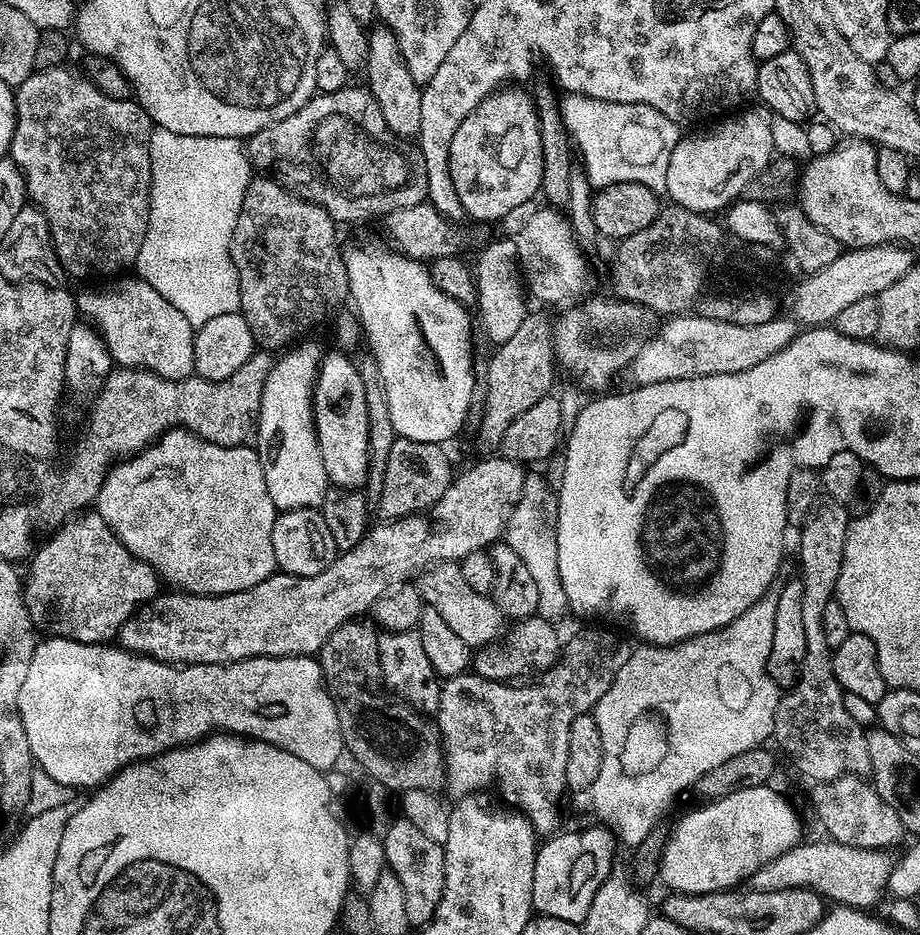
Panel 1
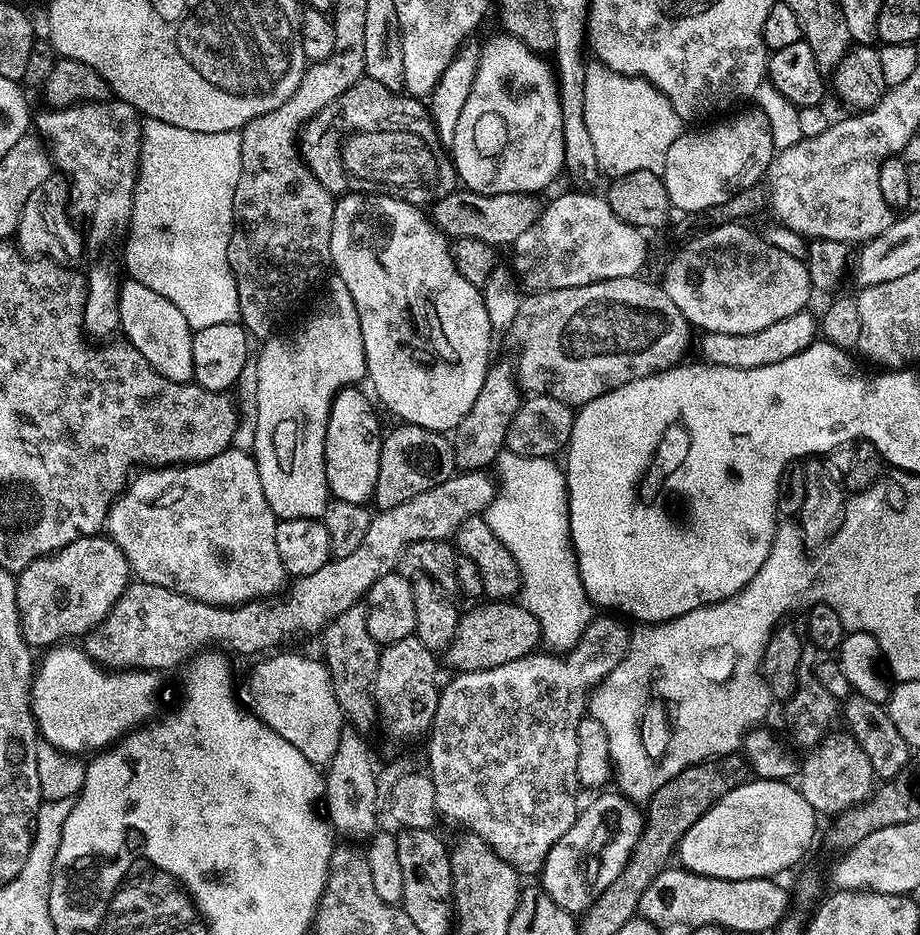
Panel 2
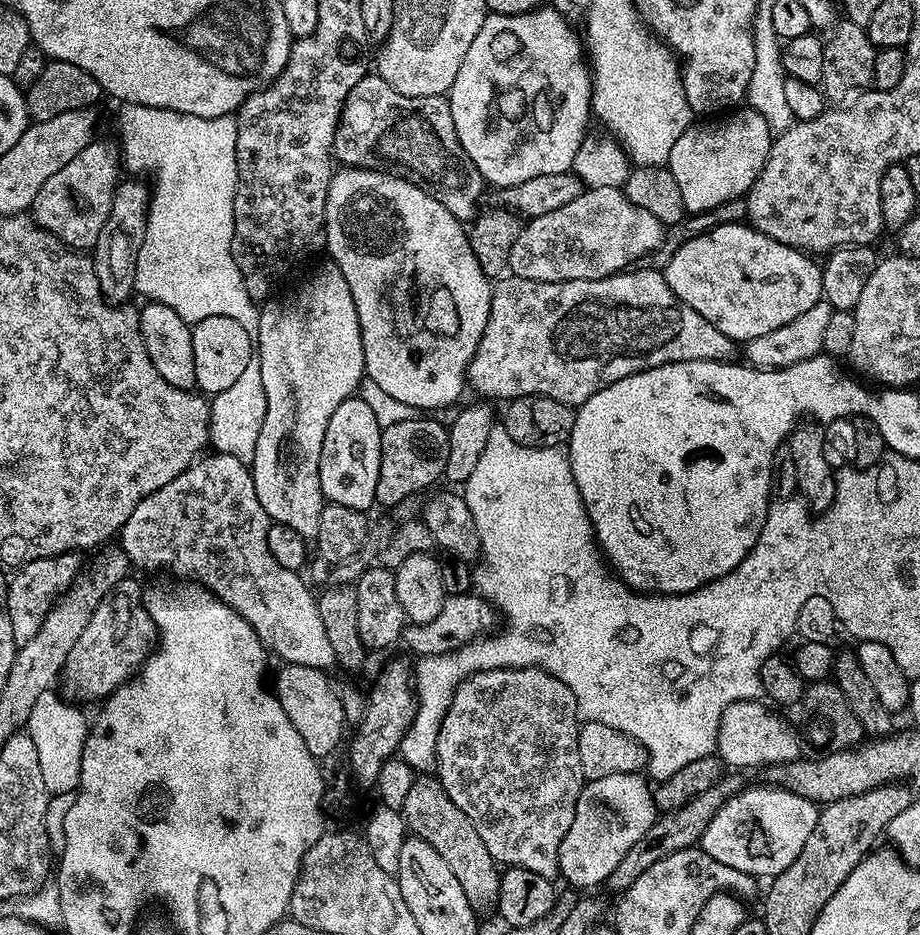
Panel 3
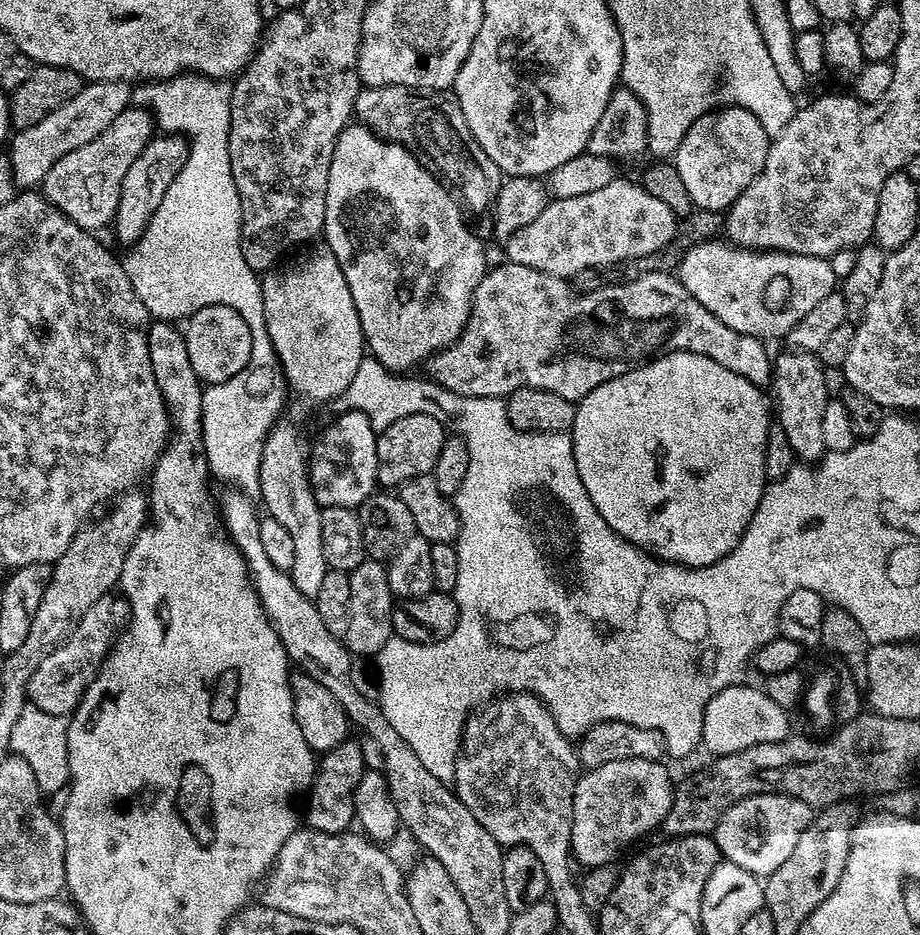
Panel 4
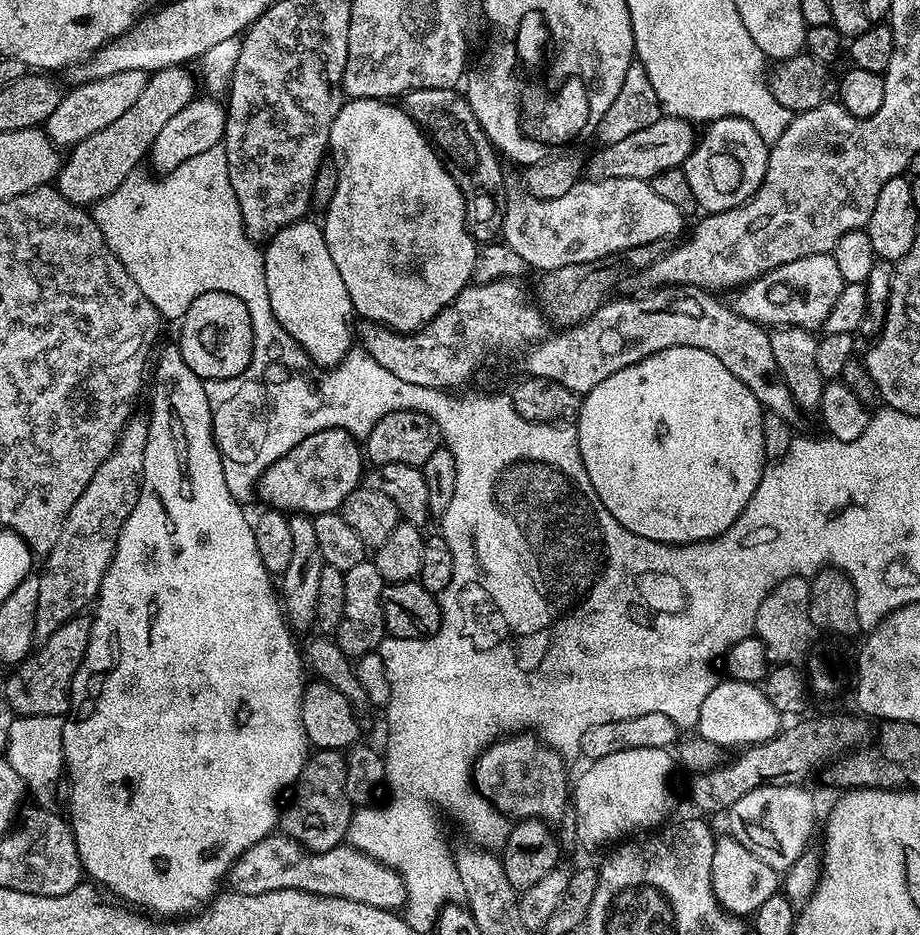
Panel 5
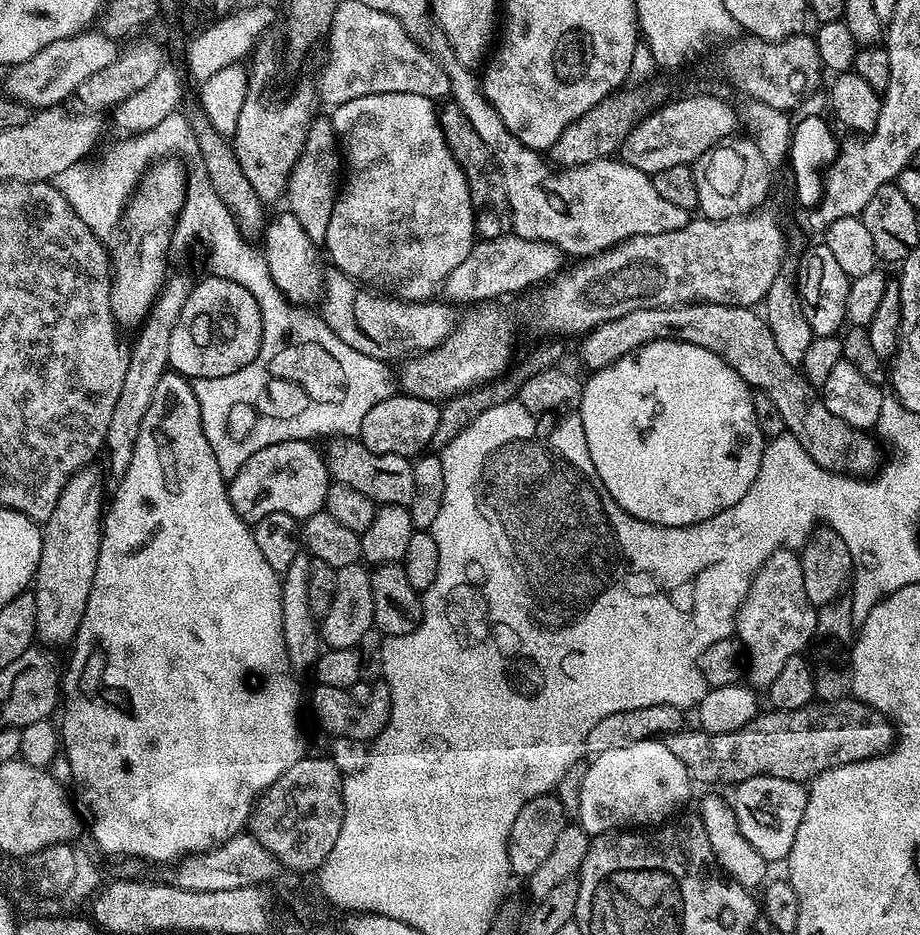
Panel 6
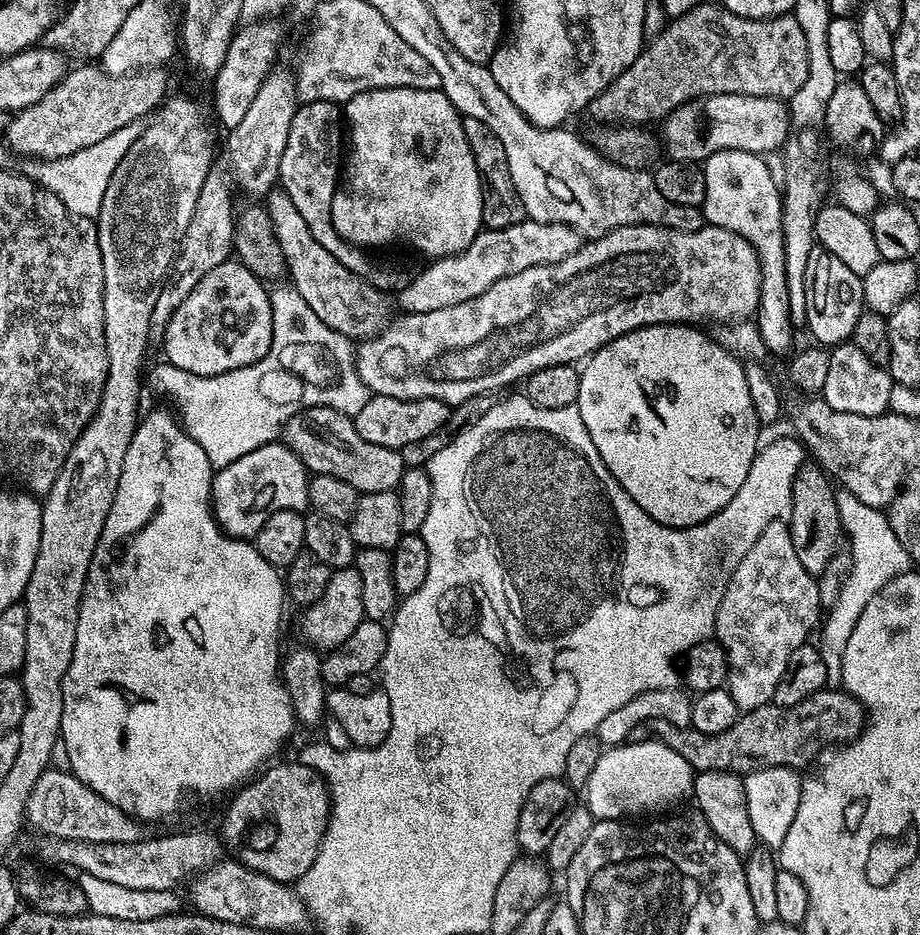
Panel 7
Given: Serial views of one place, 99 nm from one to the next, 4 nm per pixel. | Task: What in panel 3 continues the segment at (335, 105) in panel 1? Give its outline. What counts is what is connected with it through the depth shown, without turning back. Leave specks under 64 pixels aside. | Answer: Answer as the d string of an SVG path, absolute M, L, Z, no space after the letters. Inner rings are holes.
M369 74L362 78L362 82L358 82L358 86L354 86L354 90L350 90L350 94L346 98L344 108L340 111L340 121L336 127L336 133L334 134L334 142L332 143L332 155L341 165L349 168L363 168L369 163L368 152L376 160L389 160L390 163L396 164L400 160L400 164L405 168L405 173L411 174L413 177L419 178L425 185L430 187L430 191L435 196L438 202L442 202L442 206L446 206L446 210L450 210L450 214L454 214L457 220L461 222L471 222L476 219L478 215L478 209L481 207L480 195L486 191L486 185L482 174L478 170L478 166L474 166L474 162L470 162L470 158L466 154L466 150L462 150L462 142L458 138L458 130L456 129L456 113L452 111L452 105L444 96L431 96L430 98L410 98L409 96L403 96L398 94L398 90L394 90L394 86L390 86L385 80L378 74Z

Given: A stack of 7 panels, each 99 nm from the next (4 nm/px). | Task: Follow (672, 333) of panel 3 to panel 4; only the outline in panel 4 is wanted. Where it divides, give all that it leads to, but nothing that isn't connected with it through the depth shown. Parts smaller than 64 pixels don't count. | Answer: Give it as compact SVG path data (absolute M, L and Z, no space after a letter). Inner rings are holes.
M503 263L498 265L497 268L489 267L483 278L478 282L478 286L472 295L472 314L464 324L464 331L461 332L458 339L449 348L443 348L441 352L437 352L427 361L427 375L454 394L506 398L510 393L516 392L522 387L541 388L547 392L558 394L567 400L579 402L586 394L590 394L590 390L602 386L602 382L606 382L615 376L621 376L620 364L616 364L616 360L636 360L636 356L643 356L644 359L648 360L669 352L702 354L706 358L718 362L718 366L724 366L726 370L734 370L734 374L738 374L749 384L771 385L773 361L770 356L768 360L768 352L764 349L767 348L765 341L750 334L738 334L738 330L730 330L730 326L726 326L726 322L718 322L718 318L714 318L714 314L708 316L710 310L706 310L706 306L702 306L702 302L698 302L698 298L688 300L688 296L684 296L684 292L680 292L682 282L671 271L647 273L628 284L604 284L603 286L597 286L598 288L594 289L593 292L586 293L585 296L579 296L578 293L572 292L571 286L568 285L571 283L563 276L551 276L542 270L534 270L530 266L522 266L521 264ZM564 320L568 320L568 360L564 360L564 344L560 344L560 340L564 340Z

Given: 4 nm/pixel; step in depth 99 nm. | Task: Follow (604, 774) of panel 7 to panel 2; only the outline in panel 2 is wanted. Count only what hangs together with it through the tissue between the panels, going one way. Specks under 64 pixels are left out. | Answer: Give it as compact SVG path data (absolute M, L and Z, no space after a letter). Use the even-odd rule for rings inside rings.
M608 791L593 795L596 797L577 811L576 824L554 842L538 873L538 884L544 893L562 906L562 910L573 914L583 914L602 890L622 874L644 829L641 809L636 809L639 807L619 791Z

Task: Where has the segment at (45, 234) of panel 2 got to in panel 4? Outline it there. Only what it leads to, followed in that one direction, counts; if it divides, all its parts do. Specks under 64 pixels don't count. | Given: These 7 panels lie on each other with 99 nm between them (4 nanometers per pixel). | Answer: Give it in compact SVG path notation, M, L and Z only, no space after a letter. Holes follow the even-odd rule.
M129 106L98 134L86 146L78 146L78 150L70 150L46 174L42 185L42 194L70 222L82 226L86 231L95 233L96 228L104 228L113 223L116 207L120 201L122 178L126 178L126 170L146 150L146 146L154 138L154 116L147 107Z

